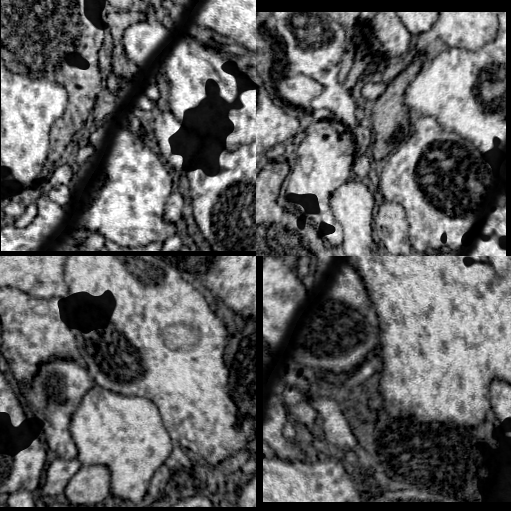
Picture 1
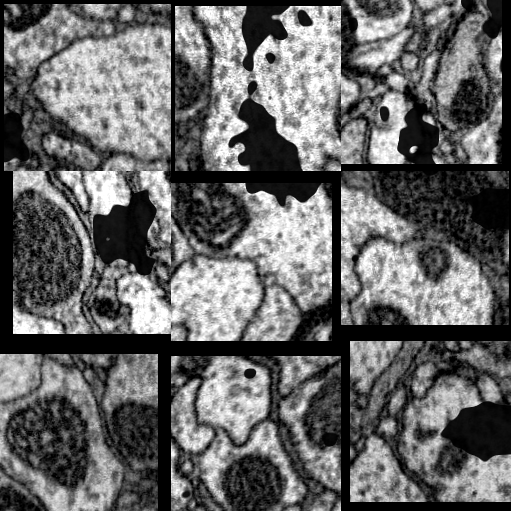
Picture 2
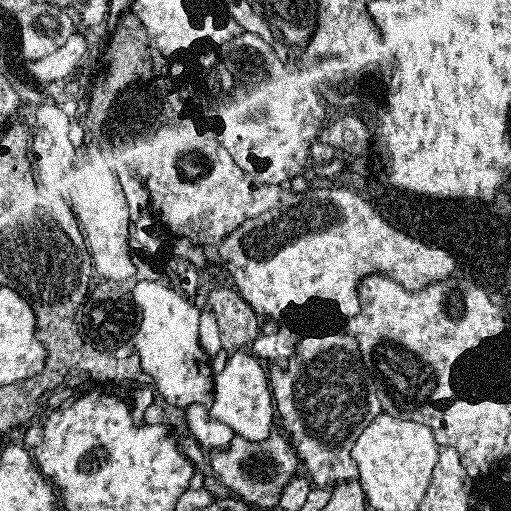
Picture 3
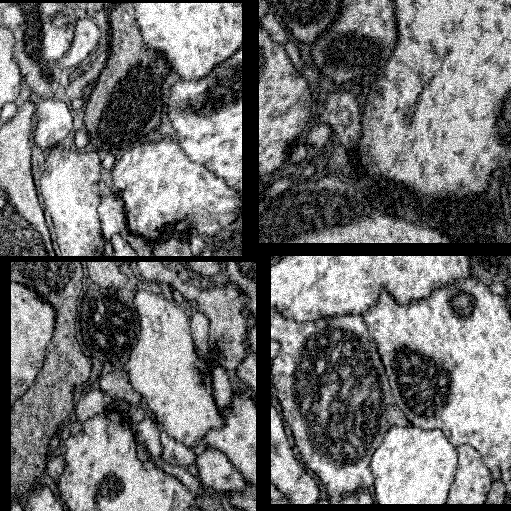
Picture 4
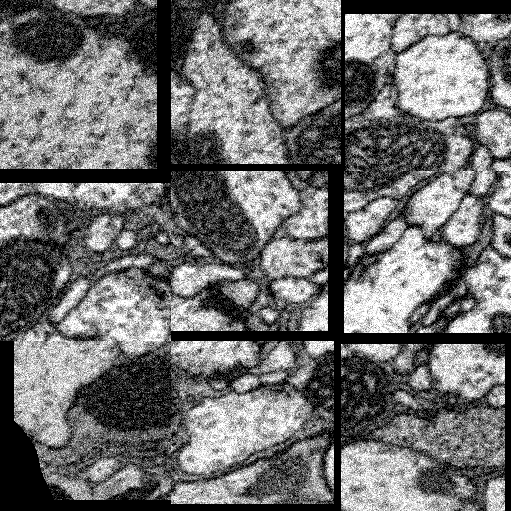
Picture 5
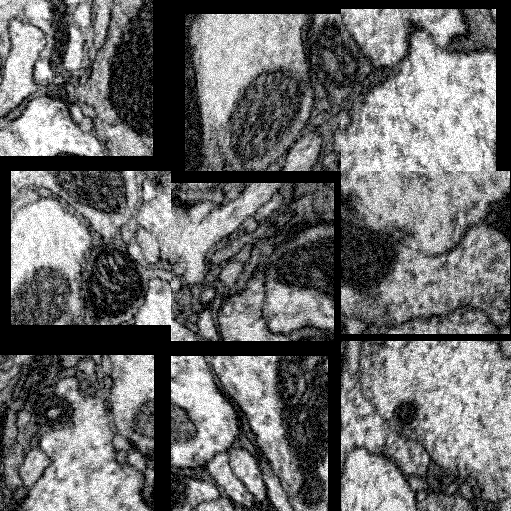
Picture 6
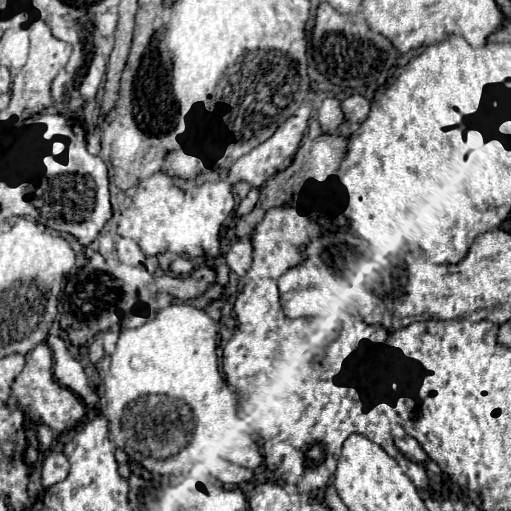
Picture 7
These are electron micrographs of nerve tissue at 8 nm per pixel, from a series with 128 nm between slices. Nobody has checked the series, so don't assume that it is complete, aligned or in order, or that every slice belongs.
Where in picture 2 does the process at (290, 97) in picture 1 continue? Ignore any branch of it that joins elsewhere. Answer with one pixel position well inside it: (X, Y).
(369, 57)

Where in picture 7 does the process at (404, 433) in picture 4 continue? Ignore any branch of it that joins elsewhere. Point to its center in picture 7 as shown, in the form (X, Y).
(374, 487)

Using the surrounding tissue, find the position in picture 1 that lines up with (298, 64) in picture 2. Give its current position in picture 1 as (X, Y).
(475, 300)

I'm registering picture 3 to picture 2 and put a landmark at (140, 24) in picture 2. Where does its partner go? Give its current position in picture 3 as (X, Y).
(320, 191)

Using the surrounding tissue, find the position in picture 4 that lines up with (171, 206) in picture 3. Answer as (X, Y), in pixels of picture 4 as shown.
(140, 216)

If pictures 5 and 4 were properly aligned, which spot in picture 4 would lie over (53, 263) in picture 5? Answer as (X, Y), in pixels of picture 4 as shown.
(326, 44)

